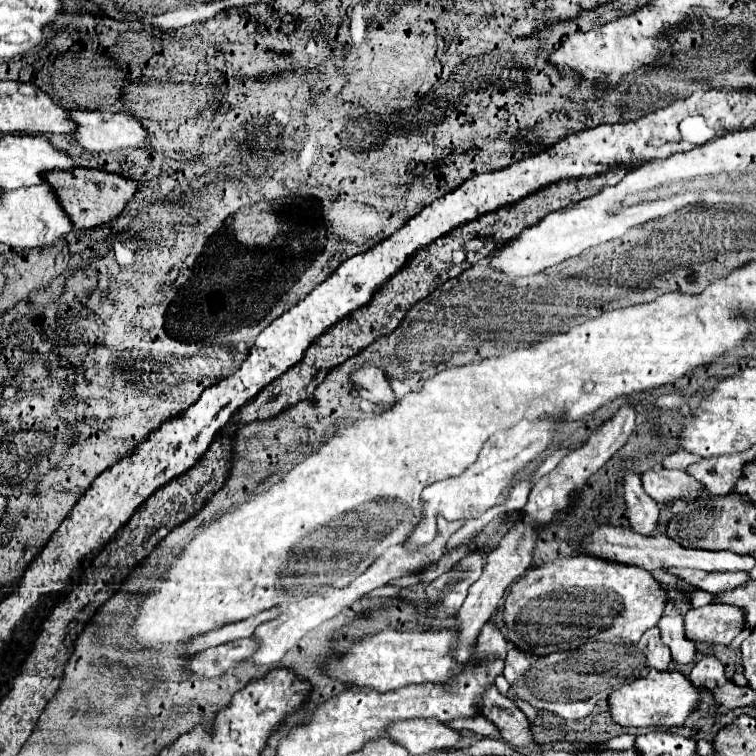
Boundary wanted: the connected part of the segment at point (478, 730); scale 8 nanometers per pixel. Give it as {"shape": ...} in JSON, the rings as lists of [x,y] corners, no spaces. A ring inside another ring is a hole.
{"shape":[[[483,716],[474,719],[458,718],[447,722],[447,724],[455,730],[470,730],[483,737],[494,737],[500,735],[499,729]]]}

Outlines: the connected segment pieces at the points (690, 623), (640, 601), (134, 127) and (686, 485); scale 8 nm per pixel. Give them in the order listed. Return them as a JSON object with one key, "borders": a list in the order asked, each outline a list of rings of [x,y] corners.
{"borders":[[[[705,605],[685,615],[685,637],[693,643],[729,645],[743,629],[745,611],[733,605]]],[[[559,557],[541,567],[529,569],[523,577],[519,577],[503,603],[503,621],[505,621],[505,637],[513,643],[515,649],[527,655],[545,655],[565,649],[575,649],[587,641],[605,641],[609,637],[627,637],[633,643],[641,639],[641,635],[655,627],[663,615],[667,591],[659,587],[659,583],[651,577],[649,571],[635,565],[619,565],[607,563],[595,557]]],[[[73,109],[69,121],[77,125],[73,131],[75,141],[87,151],[141,149],[147,139],[143,125],[127,113]]],[[[663,467],[649,469],[641,475],[643,489],[657,501],[667,503],[675,501],[679,497],[687,497],[687,501],[697,499],[701,487],[693,477],[689,477],[685,471],[669,471]]]]}

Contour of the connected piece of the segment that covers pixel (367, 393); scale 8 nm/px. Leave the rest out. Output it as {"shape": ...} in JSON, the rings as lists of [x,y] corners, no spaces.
{"shape":[[[357,365],[351,371],[351,383],[359,395],[379,407],[391,407],[395,403],[393,391],[381,369],[371,365]]]}

